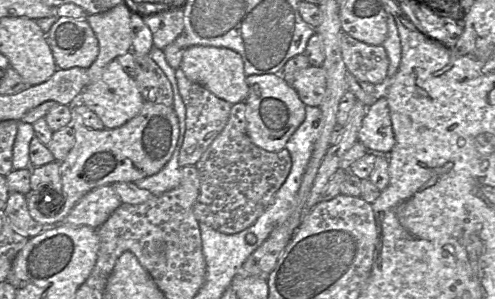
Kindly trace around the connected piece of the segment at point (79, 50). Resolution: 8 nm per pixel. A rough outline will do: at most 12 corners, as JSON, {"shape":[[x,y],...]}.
{"shape":[[58,18],[46,37],[59,69],[99,54],[85,18]]}

